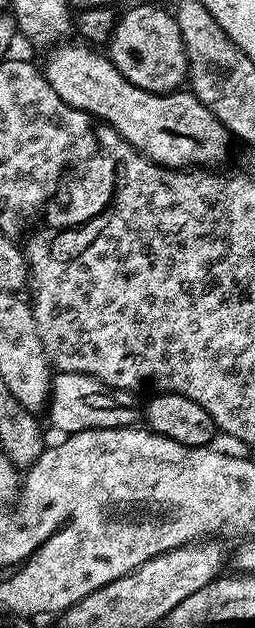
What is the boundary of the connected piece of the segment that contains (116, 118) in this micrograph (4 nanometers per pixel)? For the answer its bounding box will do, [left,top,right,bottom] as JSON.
[41,43,233,169]

